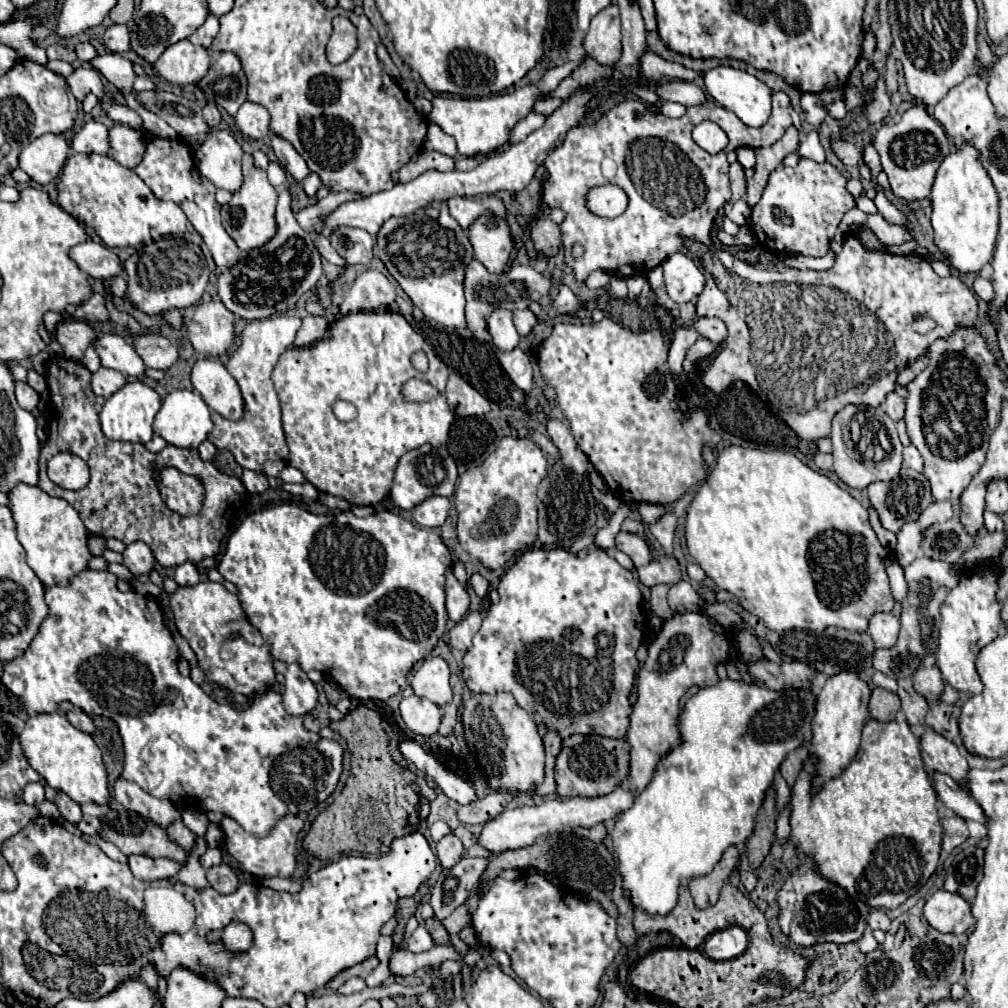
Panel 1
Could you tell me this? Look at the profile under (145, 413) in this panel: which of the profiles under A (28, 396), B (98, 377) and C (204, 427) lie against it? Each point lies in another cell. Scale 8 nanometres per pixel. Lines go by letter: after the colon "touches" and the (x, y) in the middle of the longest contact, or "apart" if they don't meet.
A: apart
B: touches (118, 389)
C: touches (155, 415)

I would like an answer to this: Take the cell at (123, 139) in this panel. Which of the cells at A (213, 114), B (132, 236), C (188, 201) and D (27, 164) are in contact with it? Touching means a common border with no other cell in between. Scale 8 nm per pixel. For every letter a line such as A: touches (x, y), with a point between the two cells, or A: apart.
A: apart
B: touches (120, 163)
C: touches (143, 154)
D: apart

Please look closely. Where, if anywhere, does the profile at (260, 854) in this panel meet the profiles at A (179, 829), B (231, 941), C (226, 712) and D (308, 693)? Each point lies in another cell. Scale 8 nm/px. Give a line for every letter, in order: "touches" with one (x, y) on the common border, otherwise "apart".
A: apart
B: apart
C: touches (252, 833)
D: apart

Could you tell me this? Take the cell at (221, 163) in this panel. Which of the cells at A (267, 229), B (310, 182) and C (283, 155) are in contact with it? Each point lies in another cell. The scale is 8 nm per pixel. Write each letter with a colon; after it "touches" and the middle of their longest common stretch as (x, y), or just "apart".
A: touches (242, 174)
B: apart
C: apart

